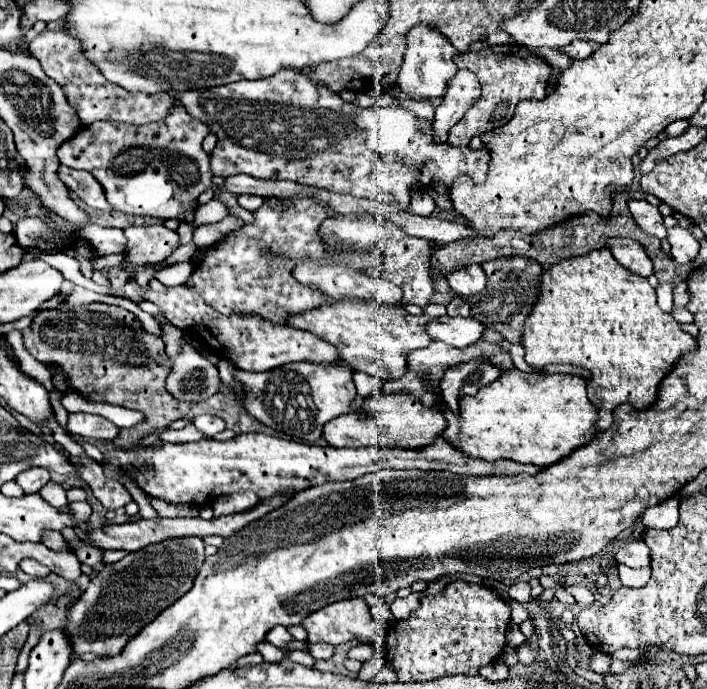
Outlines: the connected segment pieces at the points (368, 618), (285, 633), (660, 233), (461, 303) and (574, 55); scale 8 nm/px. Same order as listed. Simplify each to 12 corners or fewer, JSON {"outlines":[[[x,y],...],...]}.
{"outlines":[[[363,598],[327,604],[303,620],[309,644],[383,638]],[[275,626],[267,632],[267,642],[285,648],[293,640],[287,628]],[[629,200],[629,212],[643,232],[665,238],[663,216],[647,200]],[[463,298],[447,304],[449,316],[471,316],[469,304]],[[575,40],[561,50],[572,59],[591,56],[597,42]]]}

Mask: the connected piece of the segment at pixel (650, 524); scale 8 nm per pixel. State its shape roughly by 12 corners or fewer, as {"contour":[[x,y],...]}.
{"contour":[[681,490],[641,516],[645,528],[673,528]]}

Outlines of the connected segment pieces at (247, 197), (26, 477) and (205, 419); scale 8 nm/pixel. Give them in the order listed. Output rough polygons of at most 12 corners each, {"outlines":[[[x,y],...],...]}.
{"outlines":[[[241,194],[241,208],[253,212],[263,204],[261,196]],[[27,468],[15,482],[33,494],[49,482],[45,468]],[[199,414],[193,424],[213,438],[225,422],[215,416]]]}

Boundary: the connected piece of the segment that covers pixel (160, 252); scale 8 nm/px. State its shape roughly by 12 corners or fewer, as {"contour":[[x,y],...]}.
{"contour":[[163,224],[125,228],[125,266],[163,262],[179,244]]}

